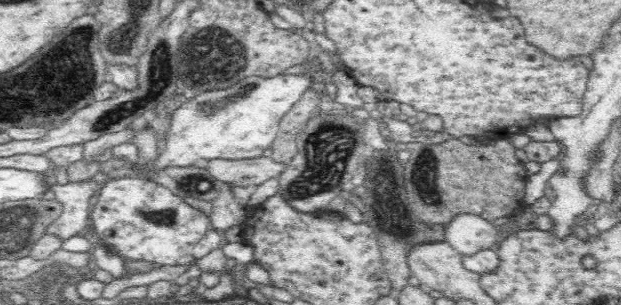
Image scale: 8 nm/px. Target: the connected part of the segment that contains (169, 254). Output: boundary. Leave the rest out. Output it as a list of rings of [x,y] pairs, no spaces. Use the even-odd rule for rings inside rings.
[[[143,175],[139,178],[124,177],[102,180],[97,203],[92,206],[90,215],[99,241],[112,246],[119,255],[131,260],[141,260],[161,265],[185,265],[193,258],[193,246],[198,243],[210,229],[208,216],[203,211],[189,206],[170,189]]]

